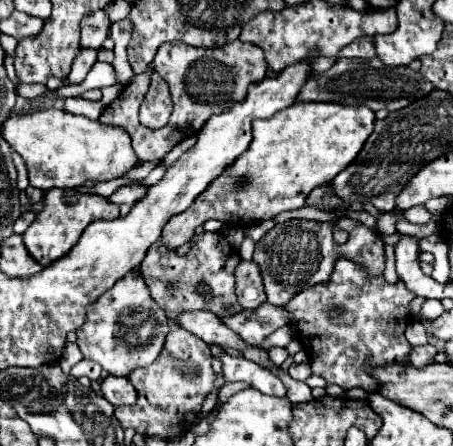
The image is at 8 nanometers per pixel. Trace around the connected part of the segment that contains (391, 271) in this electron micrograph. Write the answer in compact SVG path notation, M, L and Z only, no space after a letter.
M385 245L385 254L386 254L386 262L385 262L385 270L383 272L384 278L389 283L396 283L396 281L398 281L398 276L395 267L394 246Z

